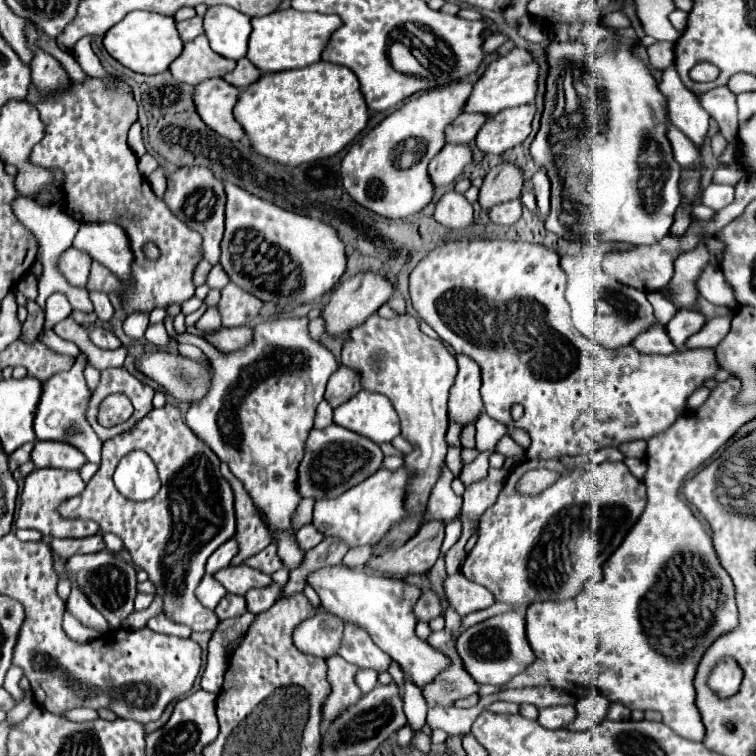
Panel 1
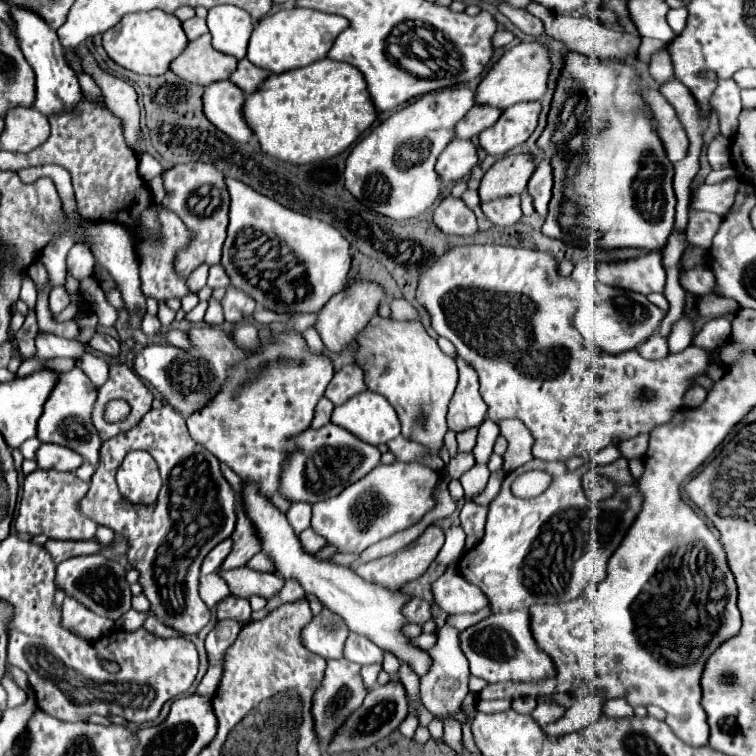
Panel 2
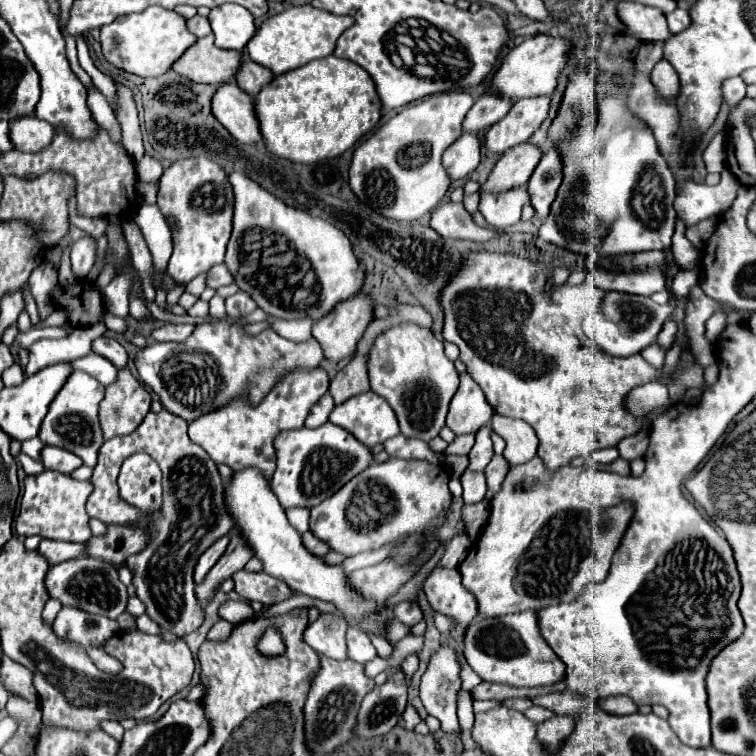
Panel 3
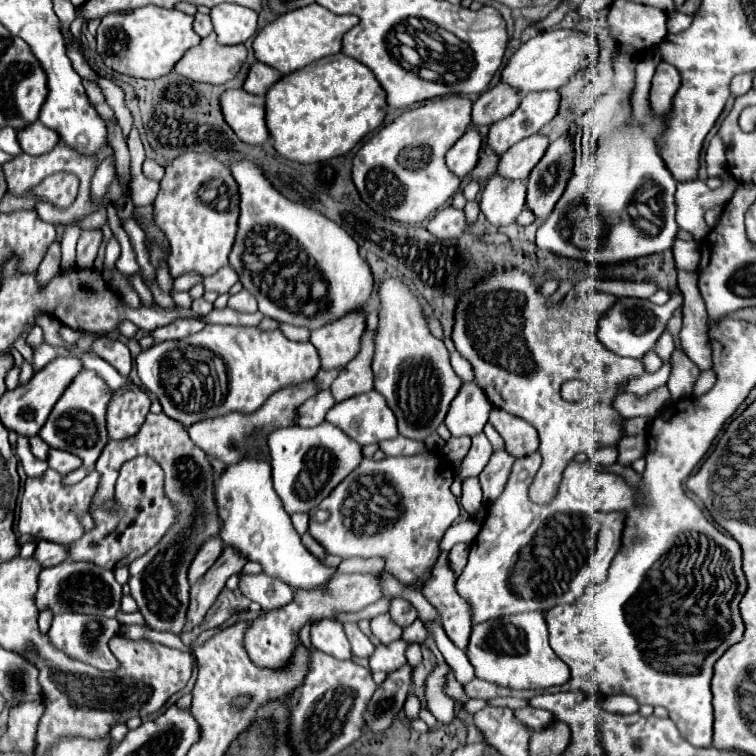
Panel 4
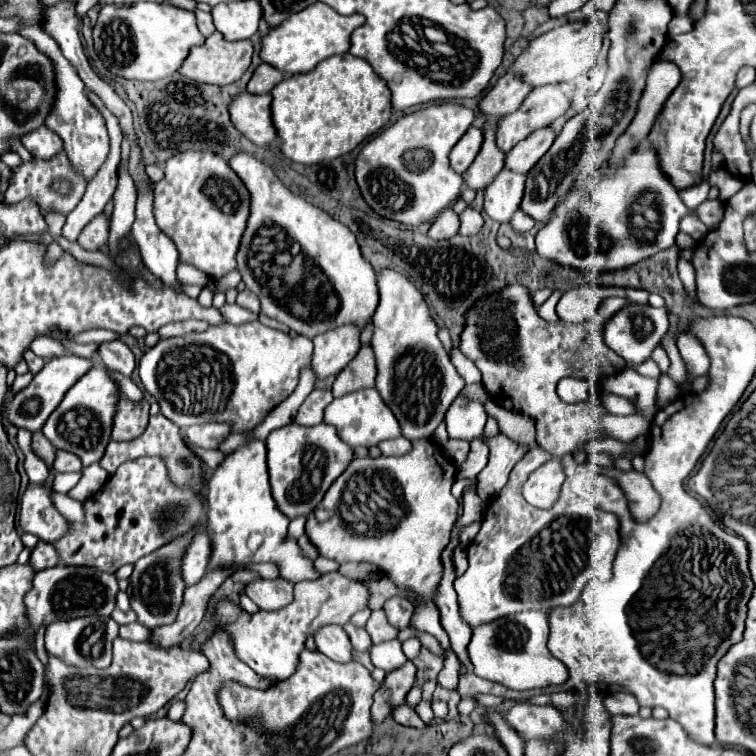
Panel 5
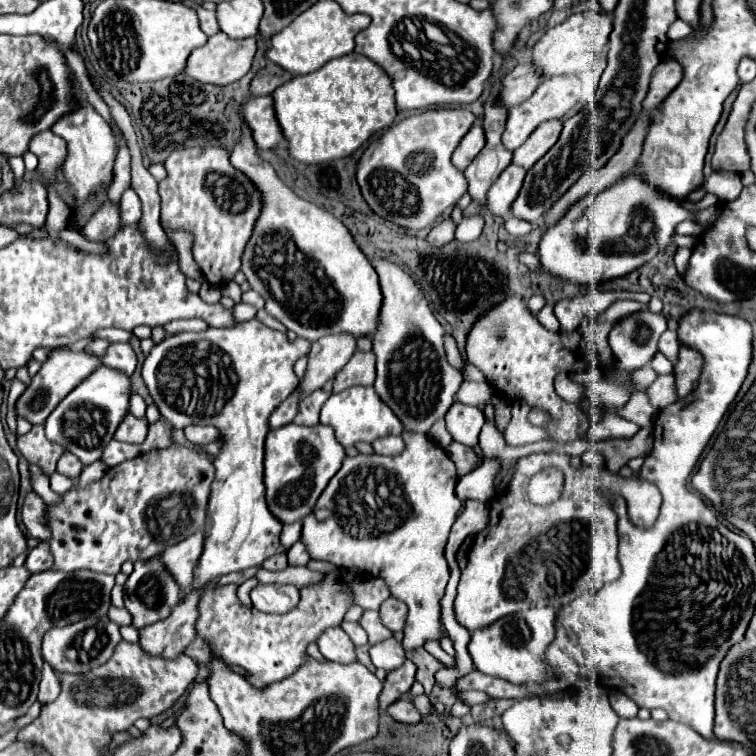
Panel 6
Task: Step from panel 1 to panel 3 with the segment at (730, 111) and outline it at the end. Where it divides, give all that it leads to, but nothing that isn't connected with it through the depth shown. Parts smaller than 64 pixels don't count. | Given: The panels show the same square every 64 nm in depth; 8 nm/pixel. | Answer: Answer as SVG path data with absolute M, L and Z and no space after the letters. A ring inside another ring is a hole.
M736 76L736 78L730 78L724 82L724 102L734 108L742 98L746 96L746 82Z

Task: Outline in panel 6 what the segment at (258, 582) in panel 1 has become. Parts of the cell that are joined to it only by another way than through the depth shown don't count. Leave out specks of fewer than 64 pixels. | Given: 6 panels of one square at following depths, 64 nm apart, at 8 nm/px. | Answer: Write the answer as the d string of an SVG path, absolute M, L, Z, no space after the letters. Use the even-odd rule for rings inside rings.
M260 584L250 592L252 604L260 612L286 614L300 602L300 592L296 586L282 584Z

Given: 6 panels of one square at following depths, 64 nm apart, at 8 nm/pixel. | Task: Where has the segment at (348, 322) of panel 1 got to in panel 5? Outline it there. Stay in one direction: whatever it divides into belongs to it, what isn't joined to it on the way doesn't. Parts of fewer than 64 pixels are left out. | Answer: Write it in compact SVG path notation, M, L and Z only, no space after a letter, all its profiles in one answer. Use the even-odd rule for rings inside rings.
M336 328L316 336L312 352L312 372L316 378L328 378L338 374L360 350L360 330L358 328Z

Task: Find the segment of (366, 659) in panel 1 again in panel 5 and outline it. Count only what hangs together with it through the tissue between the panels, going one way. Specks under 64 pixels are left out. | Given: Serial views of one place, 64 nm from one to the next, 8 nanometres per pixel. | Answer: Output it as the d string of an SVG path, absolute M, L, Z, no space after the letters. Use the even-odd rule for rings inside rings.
M346 622L344 630L350 636L350 642L352 642L352 646L356 650L370 650L372 648L372 640L370 640L370 636L368 636L368 632L364 628L358 628L352 622Z

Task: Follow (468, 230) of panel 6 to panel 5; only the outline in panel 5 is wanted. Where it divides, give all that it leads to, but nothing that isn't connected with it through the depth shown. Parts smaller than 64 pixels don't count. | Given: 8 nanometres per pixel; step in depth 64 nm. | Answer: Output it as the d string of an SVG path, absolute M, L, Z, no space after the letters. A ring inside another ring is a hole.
M466 208L462 214L460 214L460 230L458 234L462 236L474 236L480 232L484 220L482 220L482 214L472 210L472 208Z

